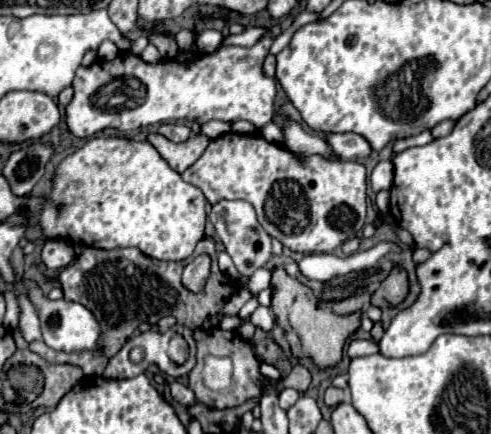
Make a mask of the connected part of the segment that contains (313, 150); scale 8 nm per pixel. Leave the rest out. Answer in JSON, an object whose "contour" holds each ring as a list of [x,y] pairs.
{"contour":[[[287,122],[287,126],[283,128],[285,132],[285,146],[291,152],[305,152],[305,154],[319,154],[325,160],[339,160],[339,156],[333,152],[333,148],[329,148],[329,144],[319,138],[319,136],[311,136],[307,134],[299,124],[295,122]]]}

